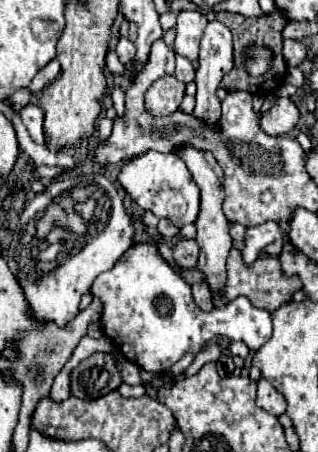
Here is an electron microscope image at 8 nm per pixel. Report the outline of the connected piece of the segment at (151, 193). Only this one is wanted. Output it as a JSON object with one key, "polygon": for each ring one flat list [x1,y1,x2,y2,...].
{"polygon":[[151,150,129,160,129,164,125,164,119,172,119,182,143,210,151,210,157,218,169,218,177,228,197,220,199,188,185,162,171,152,163,154]]}

